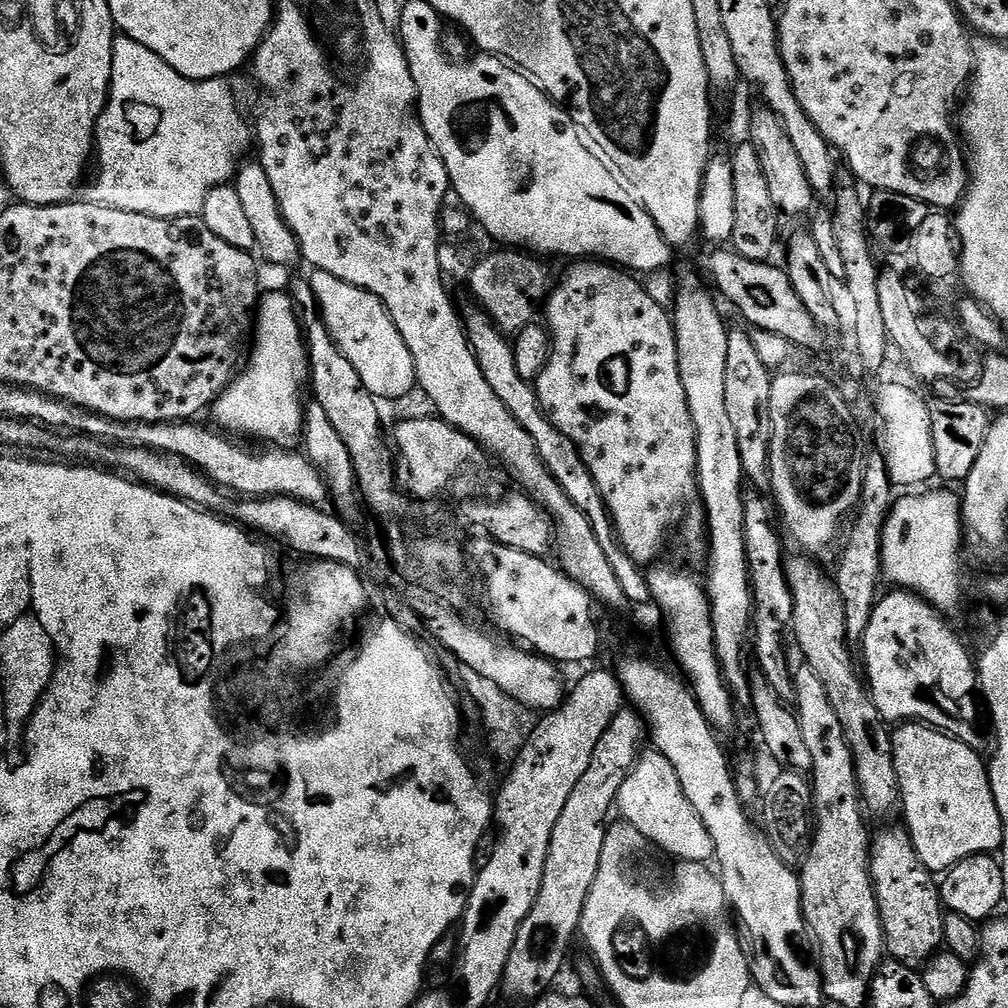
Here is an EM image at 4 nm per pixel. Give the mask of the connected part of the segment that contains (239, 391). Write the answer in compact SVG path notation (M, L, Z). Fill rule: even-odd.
M265 291L254 313L250 355L228 389L211 405L210 413L221 424L219 427L233 437L249 436L252 440L265 440L268 446L295 449L302 440L306 407L305 401L300 401L300 391L305 391L308 379L308 349L298 309L287 291Z

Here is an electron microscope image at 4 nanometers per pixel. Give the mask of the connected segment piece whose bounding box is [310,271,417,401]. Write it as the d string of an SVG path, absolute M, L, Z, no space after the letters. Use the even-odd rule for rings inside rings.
M313 271L311 275L310 283L316 296L316 307L320 309L320 319L328 327L338 350L342 350L346 362L358 370L362 386L381 401L400 400L411 388L415 389L414 358L383 302L358 286L350 286L350 282L342 278L334 278L334 274Z

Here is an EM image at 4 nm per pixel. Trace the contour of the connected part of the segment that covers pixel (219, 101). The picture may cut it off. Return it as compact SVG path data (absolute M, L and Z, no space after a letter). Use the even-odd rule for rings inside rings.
M123 34L117 35L112 41L112 86L108 89L108 104L96 123L94 164L97 164L100 169L96 172L96 181L85 190L83 199L90 204L105 204L118 210L146 214L154 218L166 218L167 220L173 220L179 216L199 216L202 202L206 202L206 194L233 179L238 161L241 159L239 156L247 150L248 144L250 148L254 140L253 129L250 127L249 121L247 124L243 114L236 109L236 100L232 97L232 88L228 83L229 81L224 78L218 80L182 78L165 60L158 58L158 54L154 54L154 50L146 50L146 46L142 46L142 42L134 42L134 38Z

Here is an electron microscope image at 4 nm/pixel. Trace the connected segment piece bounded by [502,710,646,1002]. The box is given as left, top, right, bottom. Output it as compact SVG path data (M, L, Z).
M622 710L617 716L612 717L612 721L600 738L598 738L597 745L594 746L594 752L590 754L590 766L586 766L586 774L582 774L582 778L578 778L578 786L574 786L570 798L566 802L566 806L562 809L562 815L558 817L558 822L554 826L554 834L550 838L550 846L546 854L546 870L542 870L542 890L538 890L538 898L534 902L534 906L530 910L530 914L526 914L526 918L522 922L522 926L518 926L518 934L514 938L514 950L510 954L510 962L506 962L506 970L504 971L504 979L502 981L502 992L505 992L512 1000L529 1000L535 1001L537 998L545 995L549 991L548 988L556 980L556 975L564 968L564 959L568 956L568 947L572 944L572 939L577 939L579 933L579 920L584 913L584 903L590 894L590 886L594 886L594 878L598 874L598 862L602 859L602 846L604 839L607 836L608 828L606 825L609 823L608 811L613 811L616 795L622 786L624 777L632 770L632 765L636 763L638 757L641 755L642 747L640 743L646 740L646 725L639 715L632 710Z

